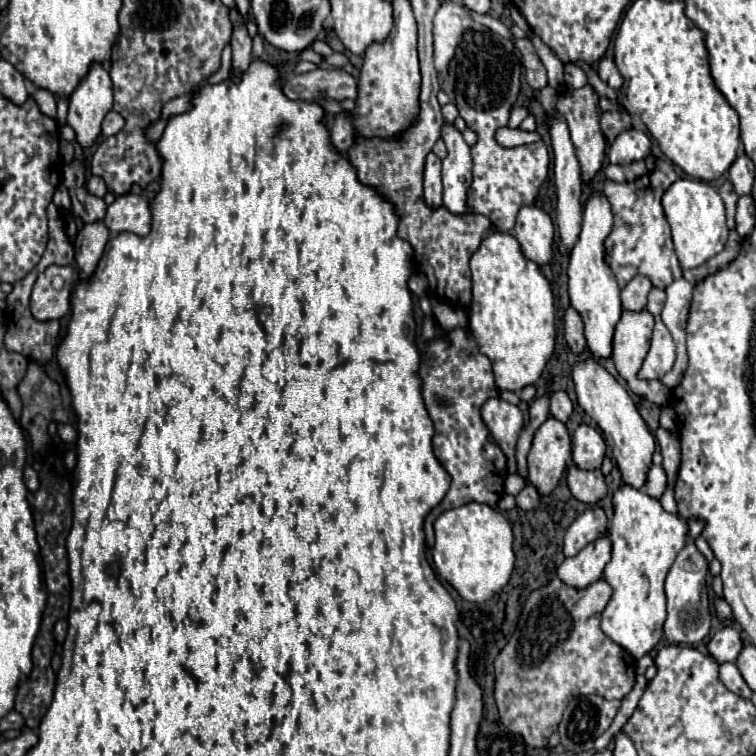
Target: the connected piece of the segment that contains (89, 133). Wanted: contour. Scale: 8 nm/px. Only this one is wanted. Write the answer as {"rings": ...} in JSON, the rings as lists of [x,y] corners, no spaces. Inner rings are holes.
{"rings":[[[93,62],[85,78],[69,96],[67,124],[75,130],[83,148],[89,148],[97,136],[105,114],[113,106],[113,82],[107,68]]]}

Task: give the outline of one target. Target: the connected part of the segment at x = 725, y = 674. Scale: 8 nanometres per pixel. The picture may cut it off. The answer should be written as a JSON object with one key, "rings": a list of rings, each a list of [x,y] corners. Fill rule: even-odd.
{"rings":[[[731,662],[721,664],[721,666],[719,666],[719,678],[721,678],[721,682],[723,682],[731,692],[735,692],[735,694],[739,694],[739,696],[743,696],[743,698],[751,698],[751,690],[749,690],[749,686],[745,684],[745,680],[743,680],[743,676],[741,676],[741,672],[737,670],[735,664],[731,664]]]}

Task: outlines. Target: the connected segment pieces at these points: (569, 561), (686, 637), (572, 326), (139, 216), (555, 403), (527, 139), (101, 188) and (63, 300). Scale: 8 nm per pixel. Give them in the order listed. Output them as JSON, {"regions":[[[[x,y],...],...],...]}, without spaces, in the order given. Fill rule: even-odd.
{"regions":[[[[605,534],[603,538],[585,546],[577,556],[565,558],[565,562],[557,568],[557,576],[577,590],[587,588],[591,582],[597,582],[603,574],[605,564],[611,558],[611,540]]],[[[693,542],[677,554],[673,566],[669,568],[665,580],[665,594],[667,594],[667,620],[663,624],[665,638],[671,644],[697,644],[701,642],[711,628],[711,614],[709,614],[709,596],[707,596],[707,560],[697,550]]],[[[569,306],[567,310],[565,310],[565,340],[567,340],[567,344],[569,344],[569,348],[573,350],[573,352],[583,352],[583,348],[585,348],[585,336],[583,336],[583,320],[581,320],[581,314],[573,308],[573,306]]],[[[123,194],[107,206],[103,222],[111,232],[133,232],[145,236],[151,228],[149,200],[137,194]]],[[[565,390],[553,392],[553,396],[551,396],[551,416],[559,418],[561,422],[567,422],[571,412],[573,412],[573,404],[571,404],[567,392]]],[[[501,128],[497,134],[497,142],[501,146],[521,146],[521,144],[531,144],[537,142],[541,138],[539,132],[525,132],[521,128]]],[[[91,176],[87,182],[87,190],[91,190],[91,194],[95,194],[95,196],[105,196],[105,192],[107,192],[105,180],[101,176]]],[[[49,266],[39,274],[31,294],[31,314],[37,320],[59,320],[69,310],[71,286],[77,280],[73,266]]]]}

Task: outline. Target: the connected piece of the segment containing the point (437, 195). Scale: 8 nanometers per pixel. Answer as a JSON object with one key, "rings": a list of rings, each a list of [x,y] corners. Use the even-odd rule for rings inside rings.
{"rings":[[[429,152],[425,158],[425,202],[429,206],[441,206],[441,160]]]}

